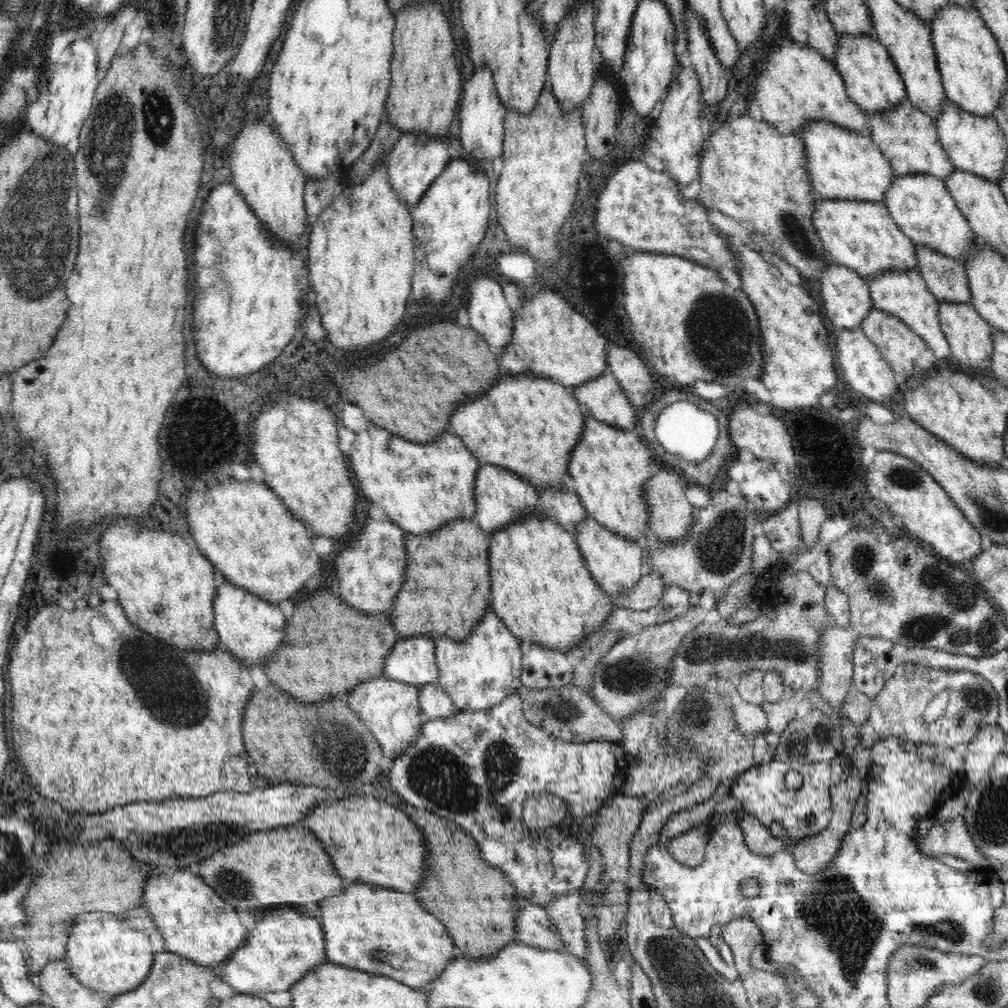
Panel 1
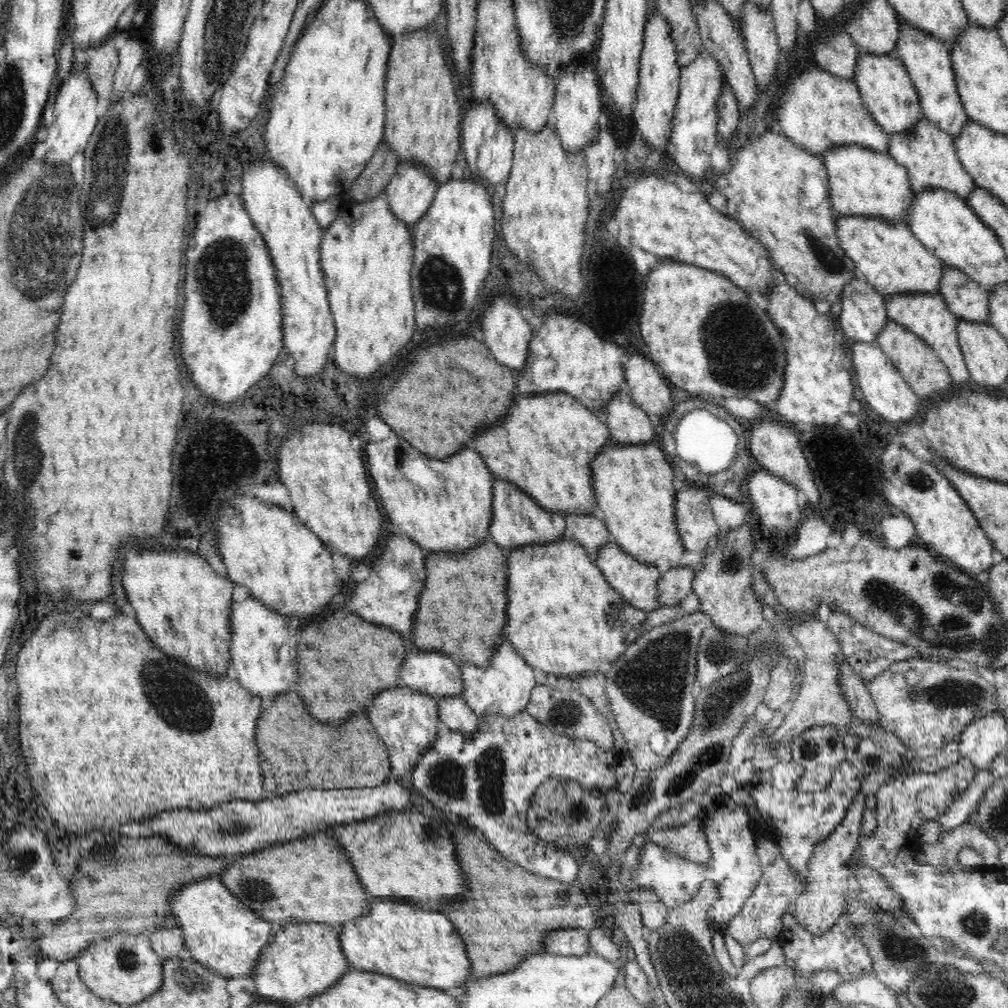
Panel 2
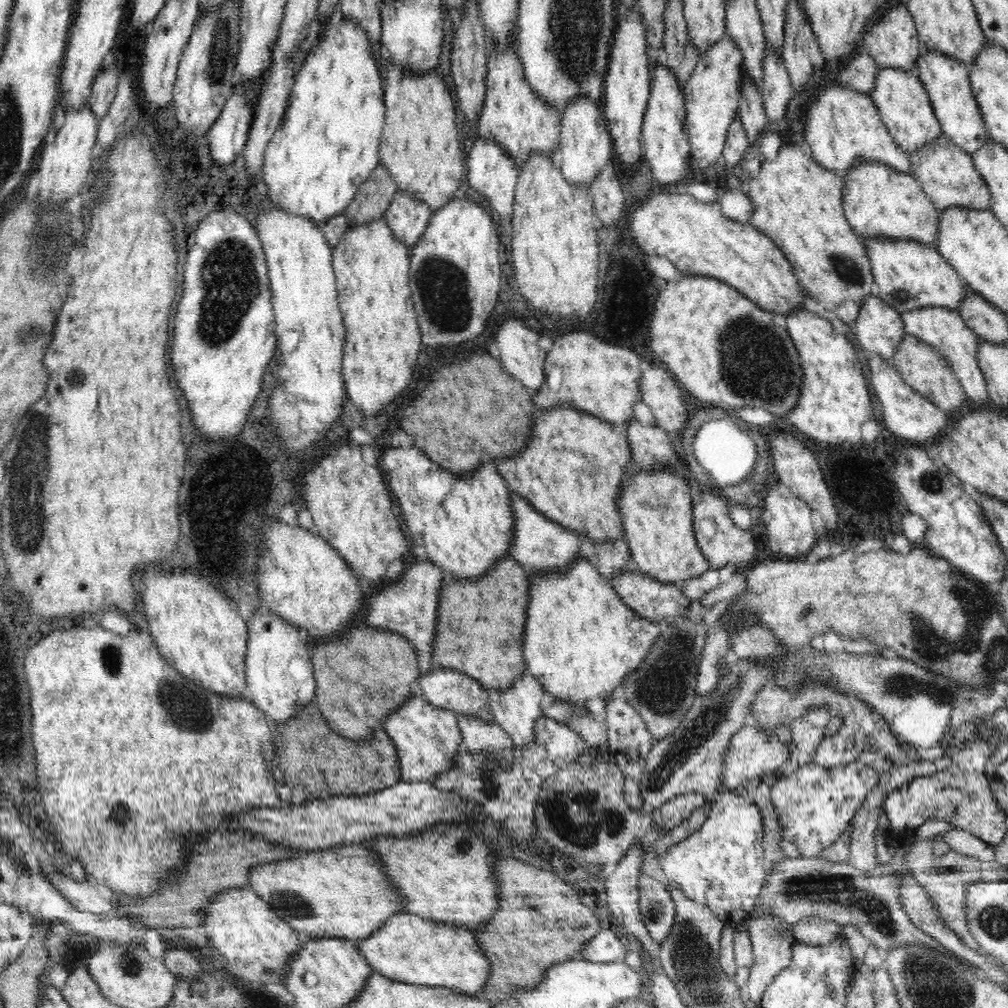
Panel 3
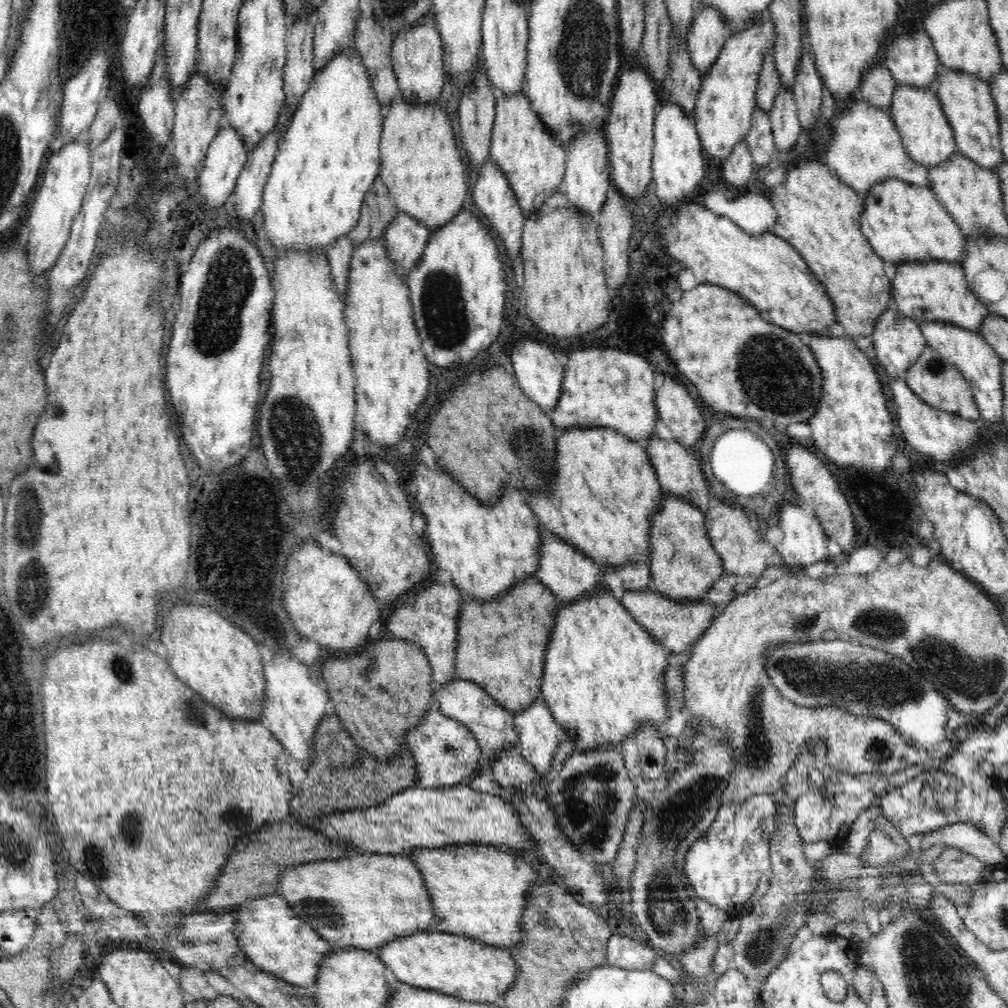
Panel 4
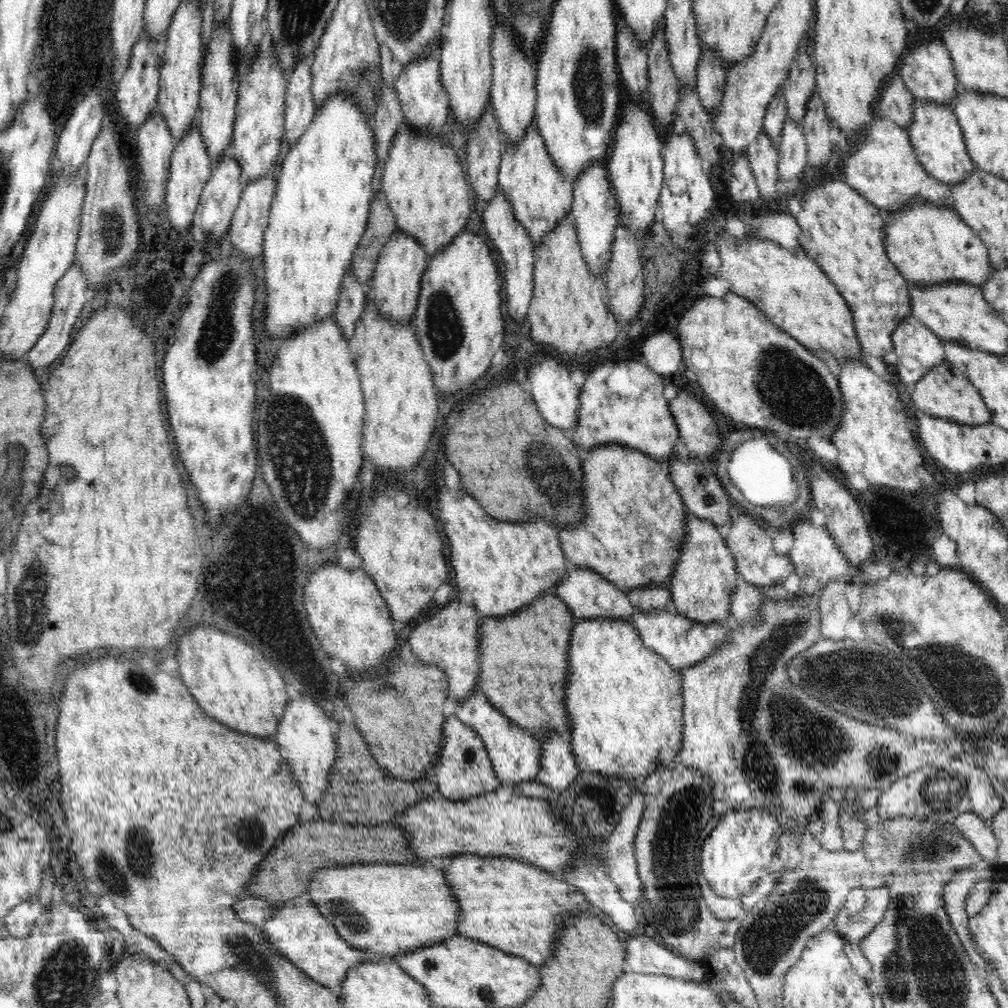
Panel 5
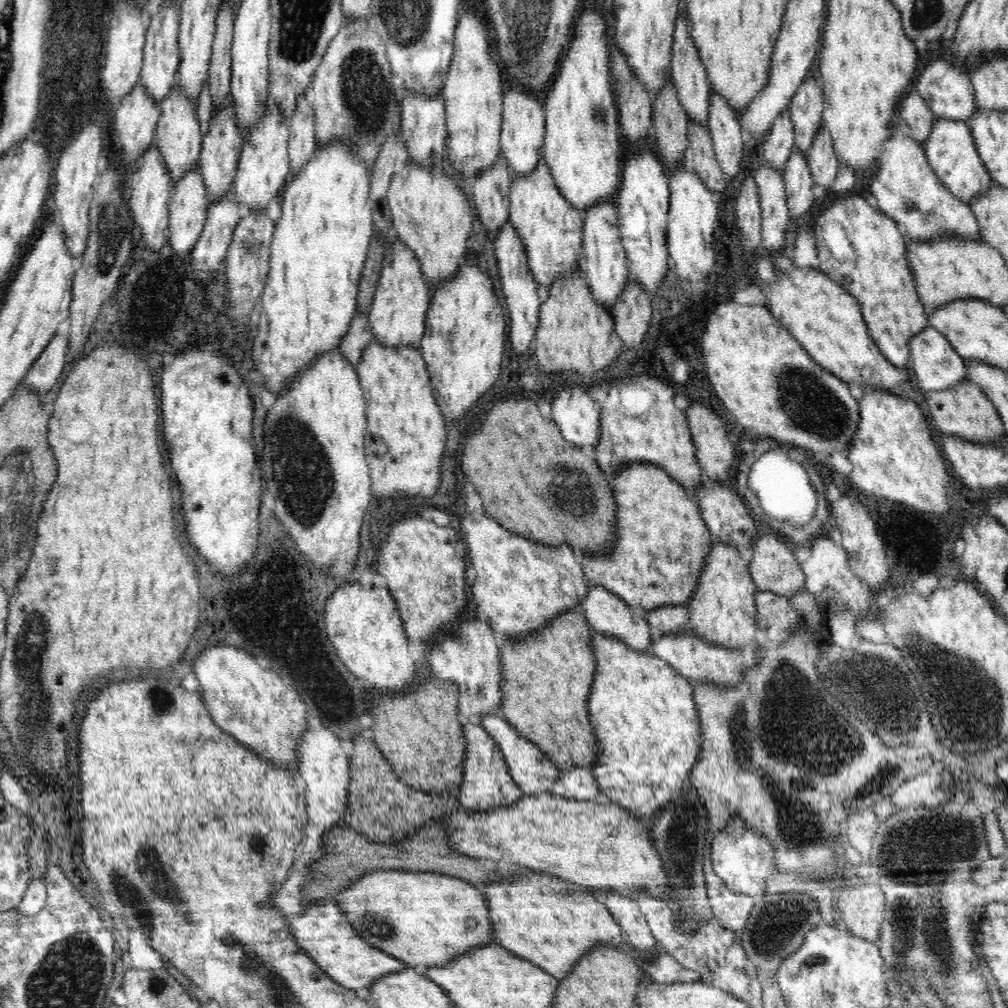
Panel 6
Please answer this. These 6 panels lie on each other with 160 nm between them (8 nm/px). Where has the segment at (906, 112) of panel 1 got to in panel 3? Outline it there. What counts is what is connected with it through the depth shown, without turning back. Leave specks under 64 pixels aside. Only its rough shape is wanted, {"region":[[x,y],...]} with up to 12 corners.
{"region":[[946,135],[910,153],[938,211],[990,208],[971,155]]}

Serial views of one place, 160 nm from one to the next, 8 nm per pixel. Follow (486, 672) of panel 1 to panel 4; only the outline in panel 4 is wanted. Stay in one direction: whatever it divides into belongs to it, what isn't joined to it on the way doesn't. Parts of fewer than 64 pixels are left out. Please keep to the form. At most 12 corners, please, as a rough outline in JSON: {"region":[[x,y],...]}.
{"region":[[542,698],[516,712],[521,755],[552,768],[559,725]]}

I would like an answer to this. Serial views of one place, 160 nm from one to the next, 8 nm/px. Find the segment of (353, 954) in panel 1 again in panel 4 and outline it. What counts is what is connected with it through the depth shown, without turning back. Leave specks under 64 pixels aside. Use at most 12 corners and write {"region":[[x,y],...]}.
{"region":[[417,930],[375,954],[399,982],[501,1004],[507,949]]}

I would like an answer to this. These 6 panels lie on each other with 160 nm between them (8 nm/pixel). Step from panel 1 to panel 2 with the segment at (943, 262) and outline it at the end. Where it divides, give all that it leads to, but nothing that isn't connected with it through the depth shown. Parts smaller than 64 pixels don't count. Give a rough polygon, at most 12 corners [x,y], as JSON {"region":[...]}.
{"region":[[945,266],[939,294],[958,318],[989,324],[990,294]]}

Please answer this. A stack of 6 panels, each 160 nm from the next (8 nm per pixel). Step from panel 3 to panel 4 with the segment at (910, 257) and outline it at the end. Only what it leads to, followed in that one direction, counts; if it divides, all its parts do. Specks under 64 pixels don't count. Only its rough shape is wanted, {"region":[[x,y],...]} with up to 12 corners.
{"region":[[898,264],[893,307],[979,333],[992,313],[961,264]]}

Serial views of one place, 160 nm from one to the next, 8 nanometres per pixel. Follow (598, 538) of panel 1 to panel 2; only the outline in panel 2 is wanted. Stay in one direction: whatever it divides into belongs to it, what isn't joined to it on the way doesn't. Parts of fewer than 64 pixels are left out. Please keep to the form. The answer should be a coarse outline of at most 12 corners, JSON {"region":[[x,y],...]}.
{"region":[[614,538],[595,565],[628,604],[663,606],[661,570],[636,560]]}

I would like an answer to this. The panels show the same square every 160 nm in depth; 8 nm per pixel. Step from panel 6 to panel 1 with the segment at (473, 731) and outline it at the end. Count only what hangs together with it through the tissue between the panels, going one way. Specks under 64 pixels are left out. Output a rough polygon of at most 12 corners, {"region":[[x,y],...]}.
{"region":[[380,675],[348,706],[391,760],[420,736],[419,687]]}

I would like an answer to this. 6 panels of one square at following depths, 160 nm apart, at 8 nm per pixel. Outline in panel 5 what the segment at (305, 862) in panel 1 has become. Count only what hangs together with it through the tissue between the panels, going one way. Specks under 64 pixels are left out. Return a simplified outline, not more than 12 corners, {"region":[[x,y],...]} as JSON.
{"region":[[430,861],[318,869],[309,900],[390,959],[457,934]]}

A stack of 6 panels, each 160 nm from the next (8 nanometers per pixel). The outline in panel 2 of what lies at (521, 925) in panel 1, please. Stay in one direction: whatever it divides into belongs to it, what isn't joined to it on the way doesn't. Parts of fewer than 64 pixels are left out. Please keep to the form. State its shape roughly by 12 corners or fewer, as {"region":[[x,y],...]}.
{"region":[[559,928],[546,936],[551,955],[593,952],[587,930]]}

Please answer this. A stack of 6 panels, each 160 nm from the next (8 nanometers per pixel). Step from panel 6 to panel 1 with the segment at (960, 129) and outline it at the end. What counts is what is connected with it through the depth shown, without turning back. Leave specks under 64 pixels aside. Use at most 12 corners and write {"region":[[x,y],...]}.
{"region":[[839,34],[833,65],[866,114],[907,99],[876,37]]}

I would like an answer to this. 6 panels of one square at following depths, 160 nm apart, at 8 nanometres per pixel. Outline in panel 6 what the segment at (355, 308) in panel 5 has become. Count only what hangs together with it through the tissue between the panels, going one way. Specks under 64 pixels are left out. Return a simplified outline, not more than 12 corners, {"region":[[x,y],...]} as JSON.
{"region":[[356,310],[339,349],[358,370],[358,361],[374,337],[369,313]]}

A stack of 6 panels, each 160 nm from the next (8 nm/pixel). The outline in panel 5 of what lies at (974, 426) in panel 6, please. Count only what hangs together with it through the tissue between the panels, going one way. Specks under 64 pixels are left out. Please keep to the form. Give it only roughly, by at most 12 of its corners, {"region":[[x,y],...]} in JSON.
{"region":[[940,362],[911,394],[918,410],[970,426],[991,422],[978,389]]}

